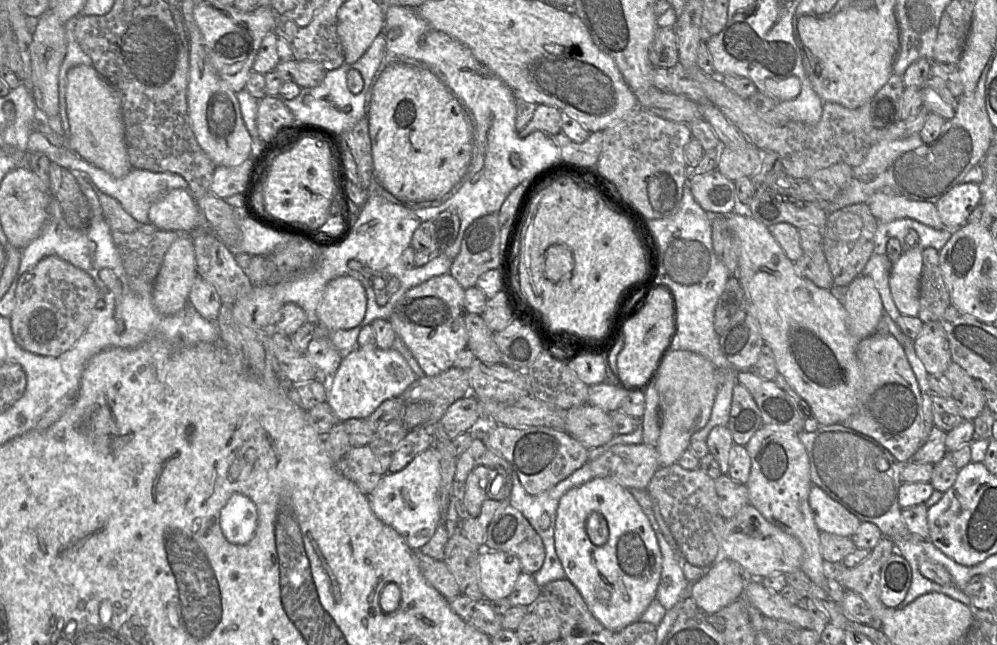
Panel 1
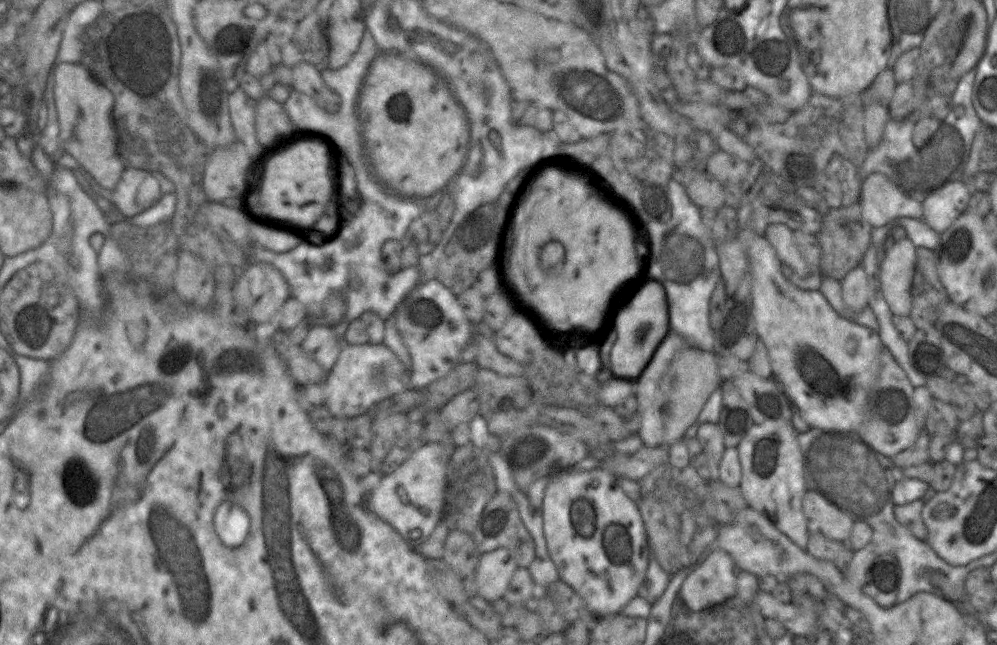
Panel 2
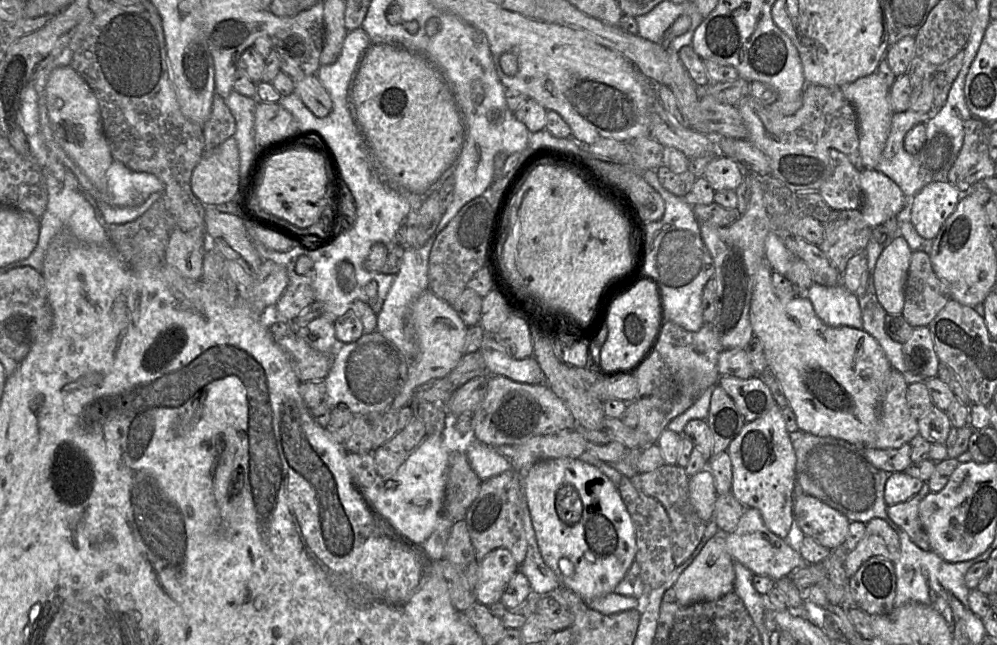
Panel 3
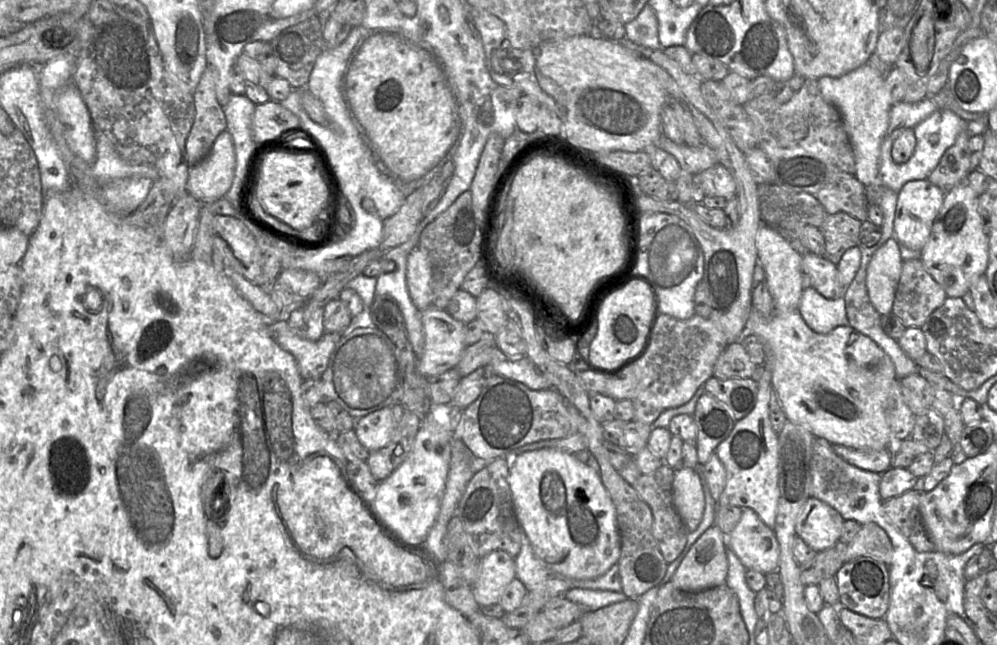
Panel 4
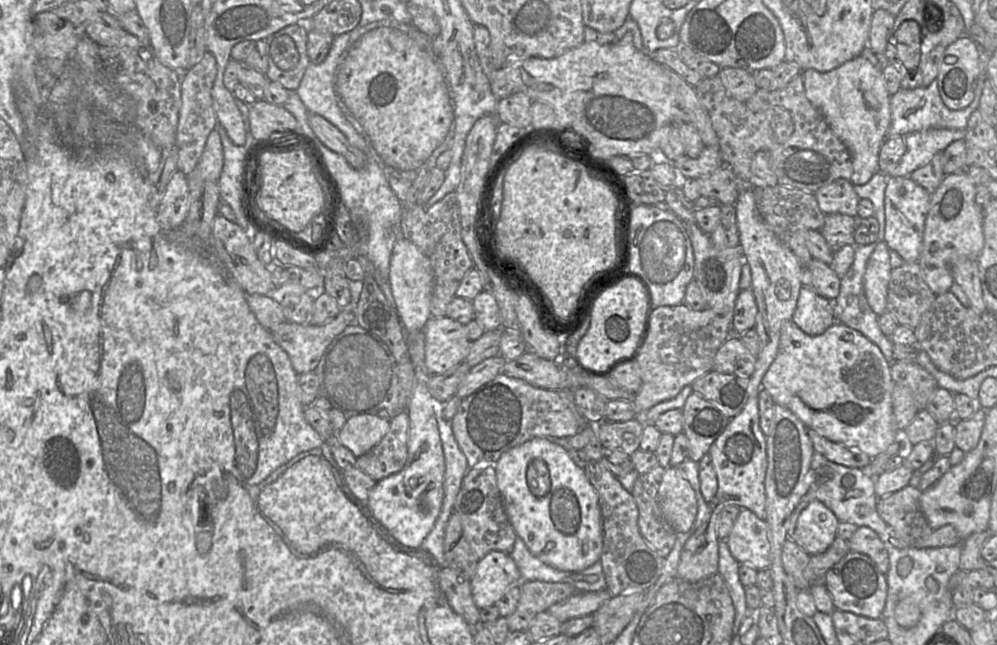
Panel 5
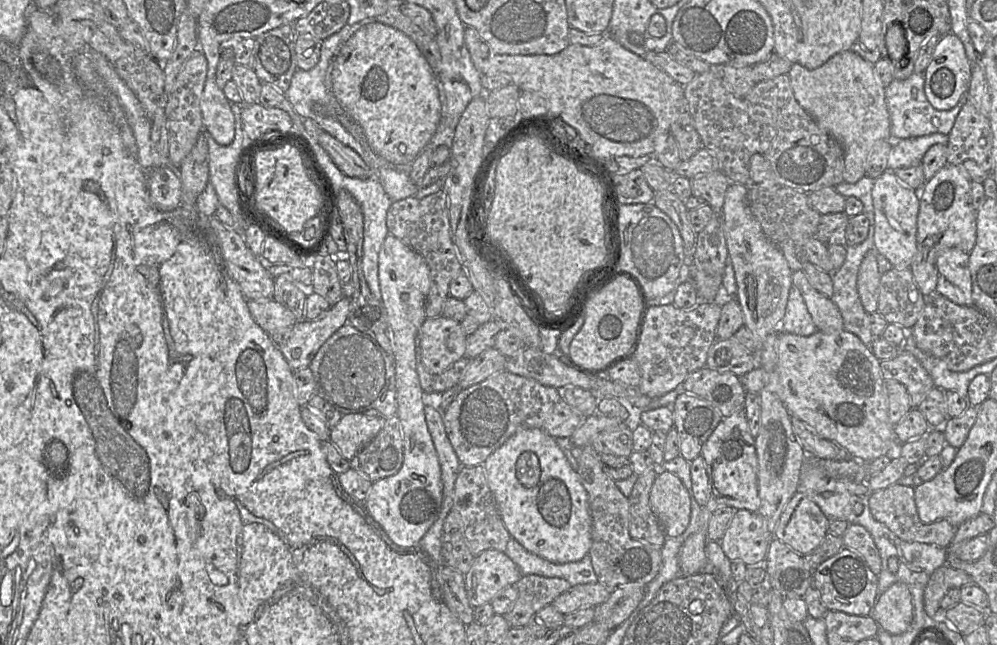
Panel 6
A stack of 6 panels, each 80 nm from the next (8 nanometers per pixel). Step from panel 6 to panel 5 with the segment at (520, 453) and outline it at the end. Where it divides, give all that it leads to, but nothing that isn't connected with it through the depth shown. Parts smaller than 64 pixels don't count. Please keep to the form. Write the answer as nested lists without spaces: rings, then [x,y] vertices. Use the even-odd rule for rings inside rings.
[[[533,438],[504,452],[494,467],[509,521],[534,556],[558,570],[578,573],[599,562],[603,550],[603,529],[598,494],[584,469],[571,459],[566,449],[549,438]]]

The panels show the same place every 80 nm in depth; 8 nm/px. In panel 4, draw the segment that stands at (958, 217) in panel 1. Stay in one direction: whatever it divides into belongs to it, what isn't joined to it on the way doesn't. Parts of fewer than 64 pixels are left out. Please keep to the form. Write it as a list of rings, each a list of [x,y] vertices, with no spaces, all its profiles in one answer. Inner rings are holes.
[[[914,180],[906,183],[897,193],[897,209],[894,218],[894,238],[904,248],[921,251],[927,244],[932,225],[943,204],[946,191],[928,180]]]

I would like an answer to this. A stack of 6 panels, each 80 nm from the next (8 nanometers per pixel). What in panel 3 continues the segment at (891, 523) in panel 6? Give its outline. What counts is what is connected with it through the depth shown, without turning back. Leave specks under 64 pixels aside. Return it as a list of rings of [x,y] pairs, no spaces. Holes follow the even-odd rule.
[[[917,494],[904,502],[888,505],[887,514],[919,548],[932,550],[928,535],[919,518],[919,506],[922,498]]]

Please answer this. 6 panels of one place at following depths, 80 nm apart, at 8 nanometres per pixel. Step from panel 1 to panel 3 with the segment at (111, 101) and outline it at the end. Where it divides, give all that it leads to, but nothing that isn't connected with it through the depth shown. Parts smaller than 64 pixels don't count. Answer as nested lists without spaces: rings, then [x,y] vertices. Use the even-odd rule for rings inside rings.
[[[69,65],[56,68],[46,88],[46,103],[51,127],[58,143],[81,167],[93,185],[107,192],[107,171],[114,161],[103,131],[98,100],[87,82]]]

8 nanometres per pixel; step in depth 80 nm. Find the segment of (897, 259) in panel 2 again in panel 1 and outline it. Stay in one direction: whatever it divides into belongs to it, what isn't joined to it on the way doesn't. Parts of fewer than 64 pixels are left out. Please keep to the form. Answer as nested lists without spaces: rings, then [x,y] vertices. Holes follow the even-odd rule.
[[[917,246],[903,252],[891,269],[889,286],[895,305],[902,315],[916,317],[919,312],[922,249]]]

